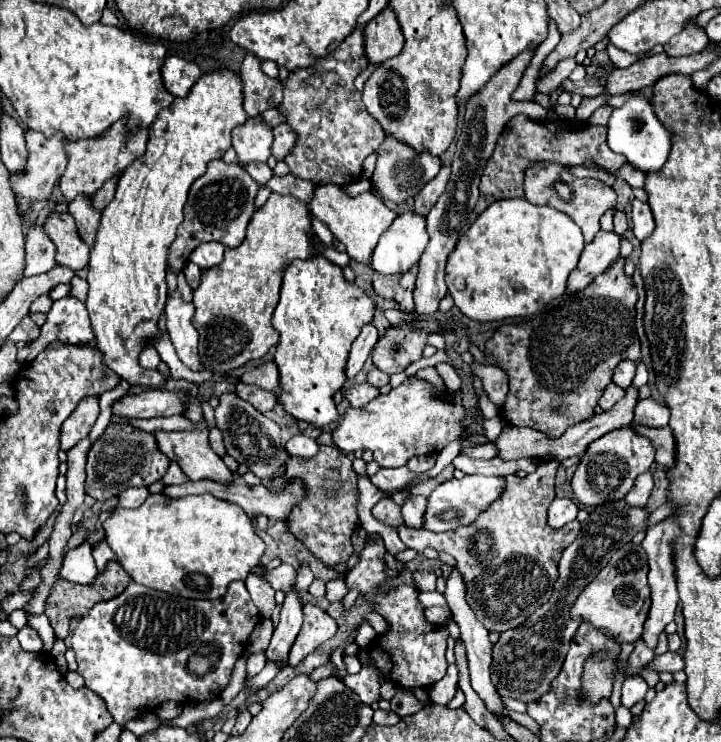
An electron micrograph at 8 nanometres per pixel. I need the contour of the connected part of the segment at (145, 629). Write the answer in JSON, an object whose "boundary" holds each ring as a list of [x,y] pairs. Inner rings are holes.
{"boundary":[[[242,580],[232,582],[226,596],[218,600],[180,598],[130,582],[120,596],[94,604],[90,614],[80,618],[80,622],[76,624],[72,632],[72,650],[76,654],[78,674],[84,678],[84,684],[90,690],[104,698],[114,722],[118,722],[120,726],[128,724],[130,718],[140,716],[140,710],[154,710],[166,700],[176,700],[180,704],[188,700],[210,700],[226,688],[232,668],[238,656],[244,654],[248,638],[258,622],[256,614],[256,606]],[[206,644],[210,644],[208,670],[192,670],[192,656],[198,654],[200,648]]]}

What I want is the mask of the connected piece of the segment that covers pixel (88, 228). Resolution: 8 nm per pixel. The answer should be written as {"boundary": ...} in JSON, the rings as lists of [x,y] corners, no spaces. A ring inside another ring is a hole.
{"boundary":[[[80,196],[80,200],[72,200],[68,206],[70,206],[68,212],[76,220],[80,238],[92,248],[94,240],[96,240],[96,232],[100,228],[100,212],[96,212],[90,206],[90,198],[86,198],[86,196]]]}

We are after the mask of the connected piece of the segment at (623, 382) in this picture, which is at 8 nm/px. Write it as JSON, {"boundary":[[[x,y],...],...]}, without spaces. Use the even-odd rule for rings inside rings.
{"boundary":[[[624,360],[624,362],[620,362],[620,364],[616,366],[612,382],[618,384],[620,388],[628,388],[628,384],[632,384],[634,372],[636,372],[636,362],[634,362],[634,360]]]}

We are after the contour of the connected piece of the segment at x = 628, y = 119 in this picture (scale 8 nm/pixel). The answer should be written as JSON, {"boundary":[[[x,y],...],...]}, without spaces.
{"boundary":[[[634,96],[622,108],[616,108],[608,120],[610,150],[624,154],[636,170],[646,170],[646,174],[662,170],[662,166],[668,160],[670,148],[672,148],[672,140],[674,140],[674,132],[666,128],[664,122],[656,116],[652,104],[648,104],[640,96]]]}

